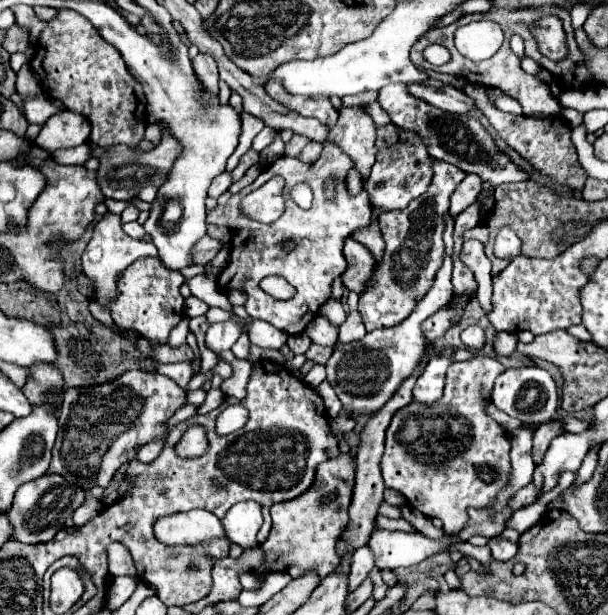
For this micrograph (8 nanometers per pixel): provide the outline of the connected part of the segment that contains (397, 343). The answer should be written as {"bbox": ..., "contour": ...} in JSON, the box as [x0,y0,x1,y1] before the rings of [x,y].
{"bbox":[324,212,454,416],"contour":[[[446,212],[442,216],[446,228],[444,228],[444,264],[440,266],[434,286],[428,290],[428,294],[418,302],[414,314],[406,318],[406,322],[400,322],[394,328],[374,330],[368,332],[362,340],[354,340],[348,344],[340,344],[334,348],[334,354],[324,364],[326,366],[326,380],[332,384],[336,396],[340,398],[346,414],[358,416],[358,414],[374,414],[378,412],[396,392],[396,388],[416,370],[416,366],[422,360],[422,354],[426,352],[426,340],[422,336],[420,324],[436,311],[446,306],[452,298],[452,246],[454,246],[454,218]]]}

